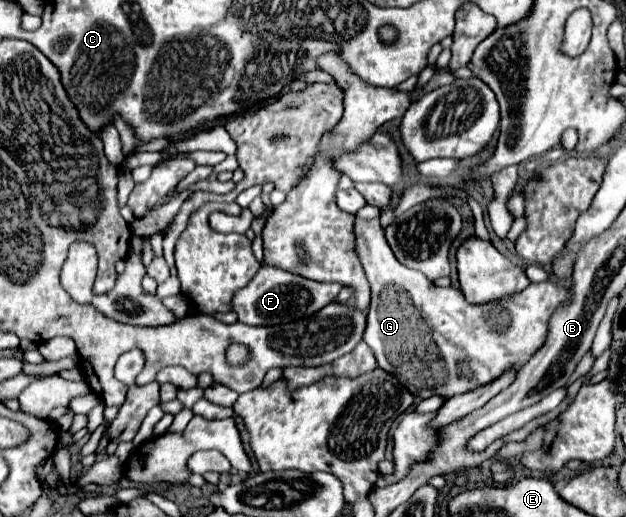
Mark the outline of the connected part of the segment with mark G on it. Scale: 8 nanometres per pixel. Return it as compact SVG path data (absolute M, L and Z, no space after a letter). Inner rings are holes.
M355 220L355 236L357 236L357 254L365 268L365 274L371 284L371 306L367 314L367 328L363 334L365 344L375 352L377 364L393 374L407 390L411 390L417 398L429 396L445 396L451 398L455 394L463 394L467 390L479 388L495 378L499 378L507 368L521 368L531 354L545 342L547 320L553 310L569 298L569 290L557 282L539 282L529 284L515 298L507 298L505 302L489 302L483 306L467 304L465 296L455 288L439 288L429 278L425 278L417 270L405 268L393 256L387 240L383 238L383 230L379 220Z

